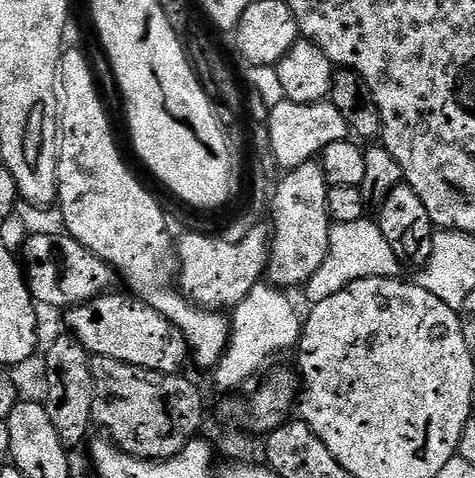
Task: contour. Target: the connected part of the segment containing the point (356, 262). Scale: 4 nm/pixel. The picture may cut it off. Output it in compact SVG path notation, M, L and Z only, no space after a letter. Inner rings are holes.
M365 219L358 223L333 224L330 231L330 247L326 251L326 259L322 259L322 267L314 271L314 275L303 286L302 294L309 306L322 303L322 299L330 299L330 295L338 295L342 287L352 281L367 277L396 277L402 266L397 261L394 251L386 243L379 224L375 220Z

